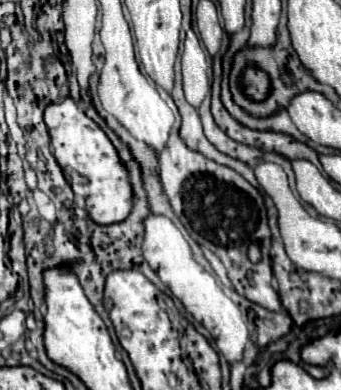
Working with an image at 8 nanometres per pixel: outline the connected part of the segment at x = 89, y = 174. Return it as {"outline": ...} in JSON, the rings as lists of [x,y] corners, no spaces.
{"outline":[[[73,98],[51,102],[45,108],[45,124],[51,136],[53,156],[73,192],[85,198],[85,210],[89,218],[97,224],[115,224],[125,220],[131,212],[131,184],[105,132],[85,116],[85,112],[73,102]]]}

